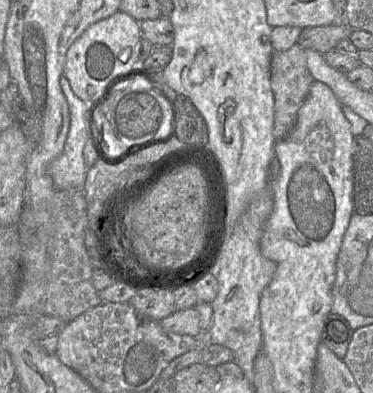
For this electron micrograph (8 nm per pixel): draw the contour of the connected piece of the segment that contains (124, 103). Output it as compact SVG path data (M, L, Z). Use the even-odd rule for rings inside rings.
M137 76L133 80L119 85L101 107L98 125L101 146L106 155L118 157L138 145L167 138L172 130L176 111L170 97L164 95L152 79Z

